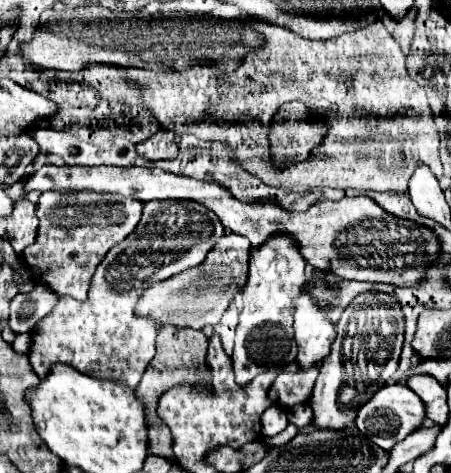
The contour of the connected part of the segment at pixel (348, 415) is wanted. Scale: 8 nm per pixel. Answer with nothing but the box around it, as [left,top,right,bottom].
[310,342,360,430]

